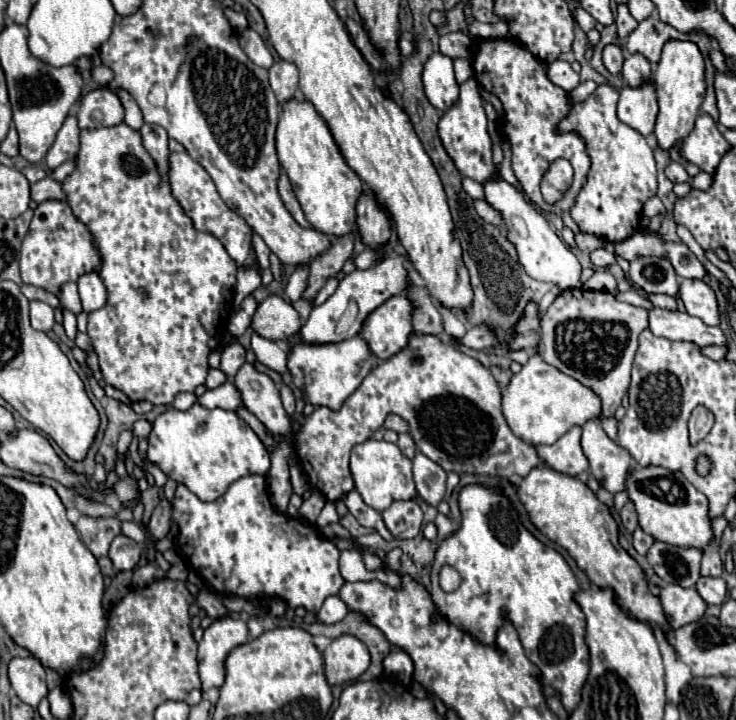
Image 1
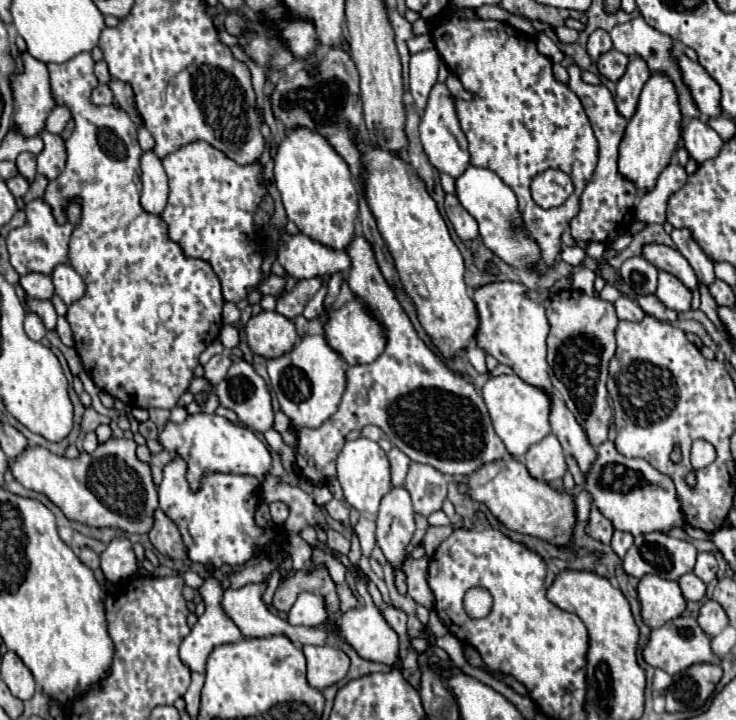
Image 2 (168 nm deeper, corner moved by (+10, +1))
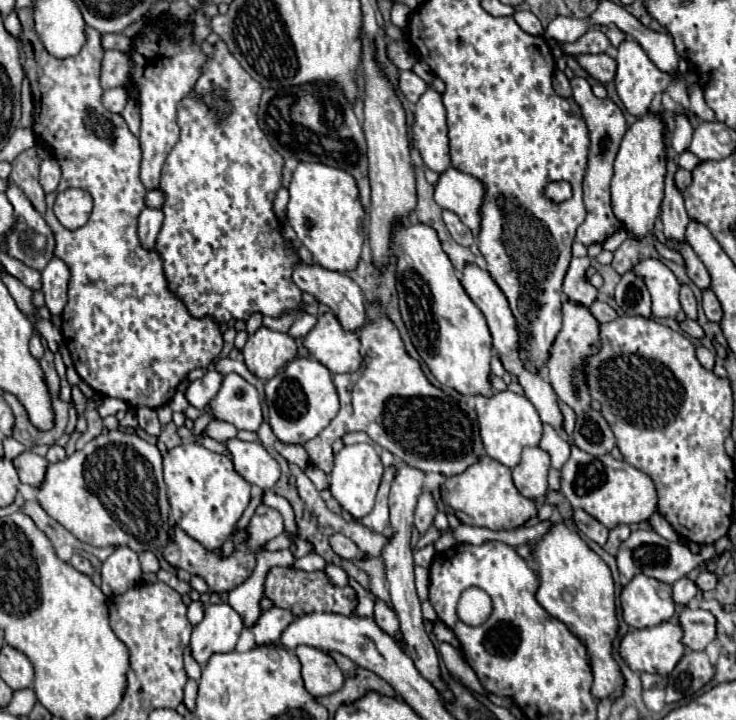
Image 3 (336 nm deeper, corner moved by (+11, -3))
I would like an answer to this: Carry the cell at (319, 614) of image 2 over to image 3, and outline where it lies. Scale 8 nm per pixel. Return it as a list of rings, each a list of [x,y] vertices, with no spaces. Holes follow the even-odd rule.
[[[270,607],[270,609],[264,609],[258,621],[246,629],[254,633],[258,645],[264,645],[264,643],[278,641],[278,635],[284,631],[284,625],[288,625],[288,621],[294,621],[294,615],[288,613],[288,609]]]

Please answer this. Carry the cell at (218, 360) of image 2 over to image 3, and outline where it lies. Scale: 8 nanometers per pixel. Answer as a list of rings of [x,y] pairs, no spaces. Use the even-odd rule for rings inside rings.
[[[206,371],[202,379],[190,383],[190,387],[184,393],[186,401],[196,409],[204,409],[210,403],[210,399],[218,393],[220,385],[222,385],[222,375],[216,371]]]

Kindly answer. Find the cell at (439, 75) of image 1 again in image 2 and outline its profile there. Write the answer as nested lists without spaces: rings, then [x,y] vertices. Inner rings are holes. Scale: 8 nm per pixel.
[[[427,49],[421,53],[411,55],[411,81],[409,89],[413,95],[413,101],[419,109],[425,109],[429,93],[433,85],[437,83],[437,71],[441,65],[441,57],[437,49]]]

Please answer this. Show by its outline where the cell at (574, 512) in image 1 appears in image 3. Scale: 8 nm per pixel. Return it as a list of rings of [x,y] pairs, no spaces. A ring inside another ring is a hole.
[[[480,459],[474,465],[470,465],[464,473],[448,477],[440,485],[440,497],[446,509],[454,513],[464,525],[488,527],[492,531],[518,529],[524,521],[536,515],[536,503],[516,493],[510,469],[492,459]]]

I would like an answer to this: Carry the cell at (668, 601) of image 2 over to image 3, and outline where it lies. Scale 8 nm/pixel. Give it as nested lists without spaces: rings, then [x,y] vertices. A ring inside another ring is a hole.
[[[638,573],[622,587],[620,607],[624,621],[634,629],[660,625],[674,613],[672,587]]]

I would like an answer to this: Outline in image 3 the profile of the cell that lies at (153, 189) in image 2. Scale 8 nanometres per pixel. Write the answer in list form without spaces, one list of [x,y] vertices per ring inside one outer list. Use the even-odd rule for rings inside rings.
[[[144,209],[140,213],[140,221],[138,221],[138,235],[140,235],[140,243],[144,249],[152,251],[154,249],[154,243],[156,243],[156,237],[158,237],[158,231],[162,227],[162,211],[160,209]]]

